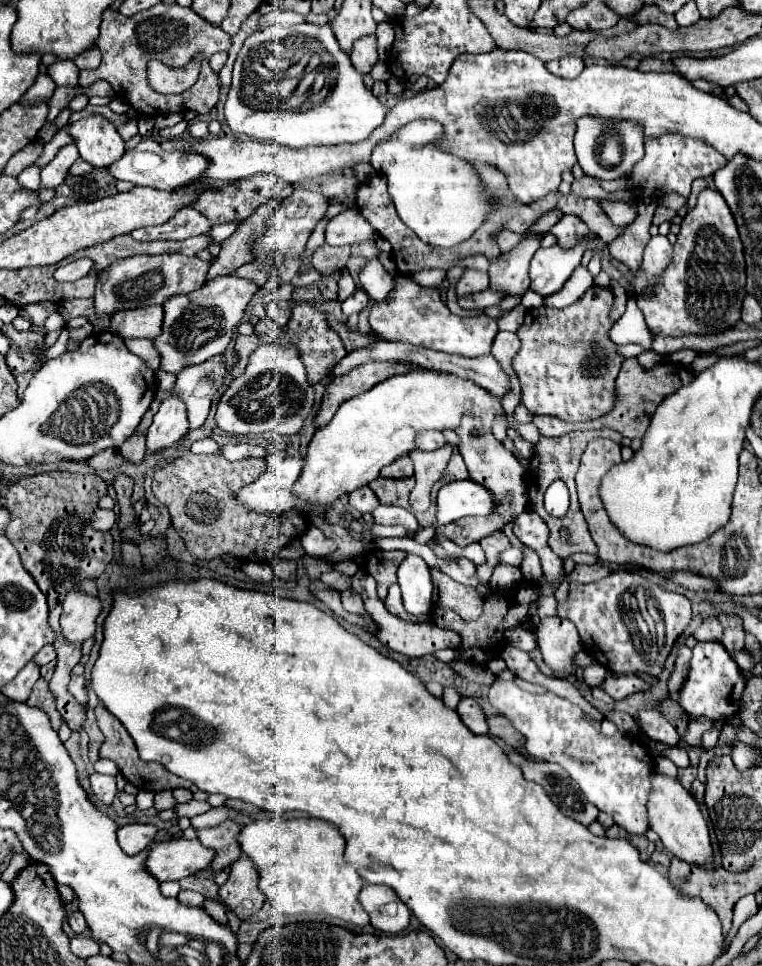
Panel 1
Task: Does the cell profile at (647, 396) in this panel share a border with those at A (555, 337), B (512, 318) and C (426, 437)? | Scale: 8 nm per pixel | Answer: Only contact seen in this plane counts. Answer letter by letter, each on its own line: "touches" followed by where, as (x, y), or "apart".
A: touches (592, 418)
B: apart
C: apart

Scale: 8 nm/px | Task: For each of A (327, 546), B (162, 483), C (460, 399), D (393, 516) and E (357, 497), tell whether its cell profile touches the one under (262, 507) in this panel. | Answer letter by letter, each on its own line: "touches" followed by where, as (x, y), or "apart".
A: apart
B: touches (250, 511)
C: touches (295, 482)
D: apart
E: apart

